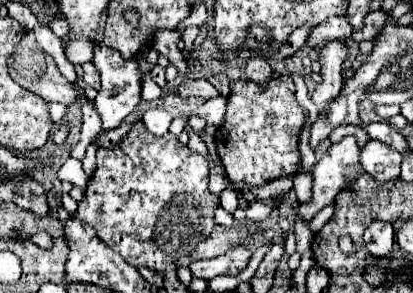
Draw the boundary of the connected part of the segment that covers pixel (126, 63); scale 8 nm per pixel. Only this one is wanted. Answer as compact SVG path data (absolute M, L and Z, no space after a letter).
M94 46L94 60L92 60L100 72L102 78L102 88L94 100L94 108L100 116L102 122L102 130L114 130L122 124L122 120L138 106L140 102L140 82L142 82L142 74L138 72L138 64L136 60L124 60L118 50L114 48L106 48L106 46Z

